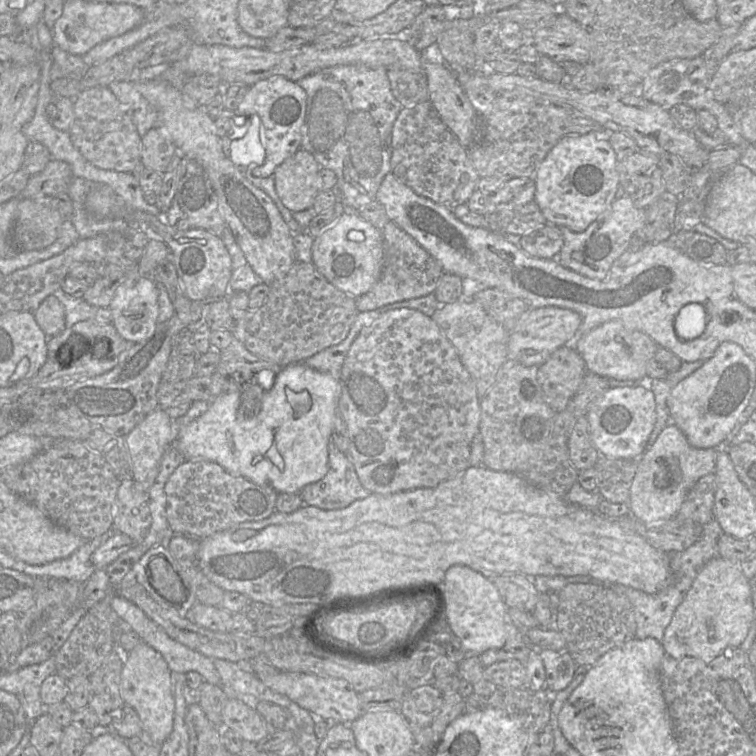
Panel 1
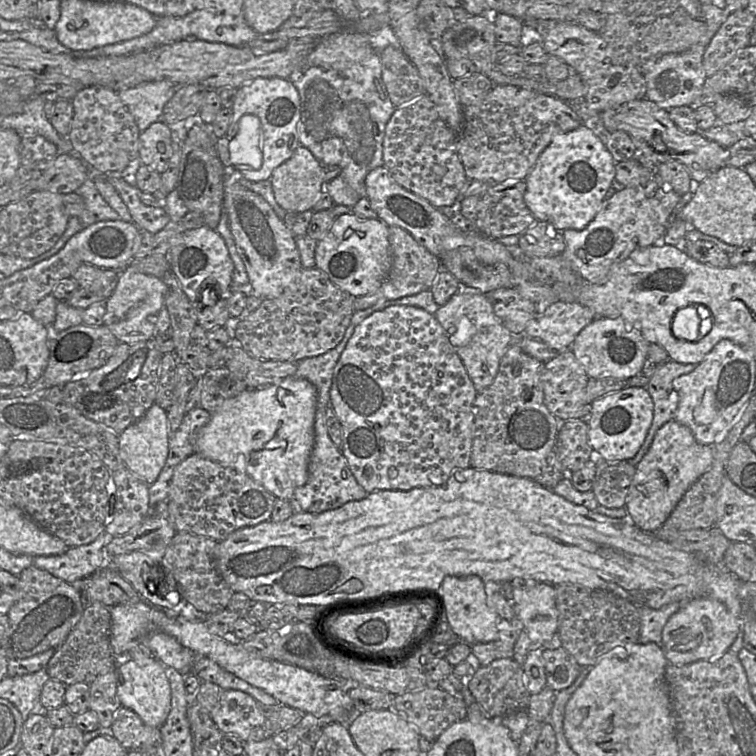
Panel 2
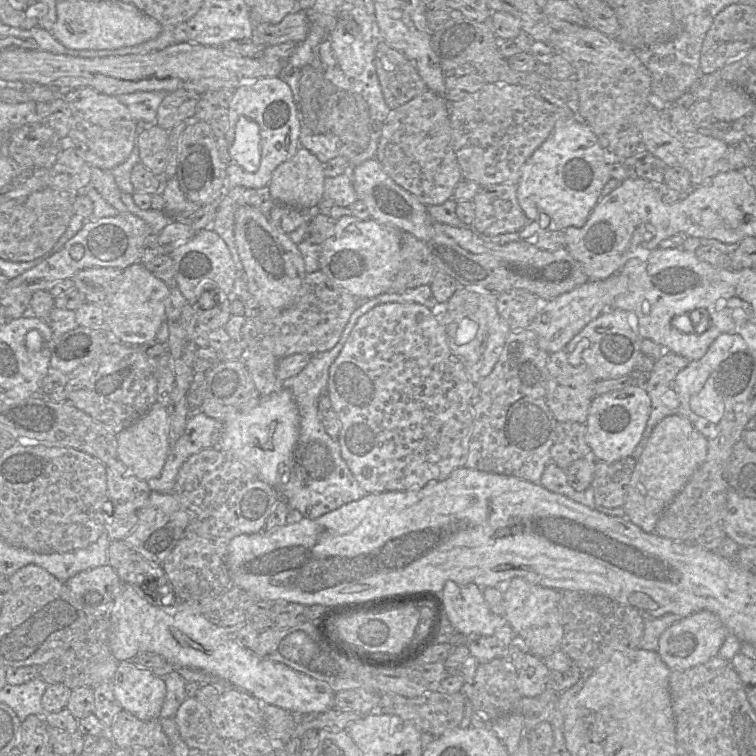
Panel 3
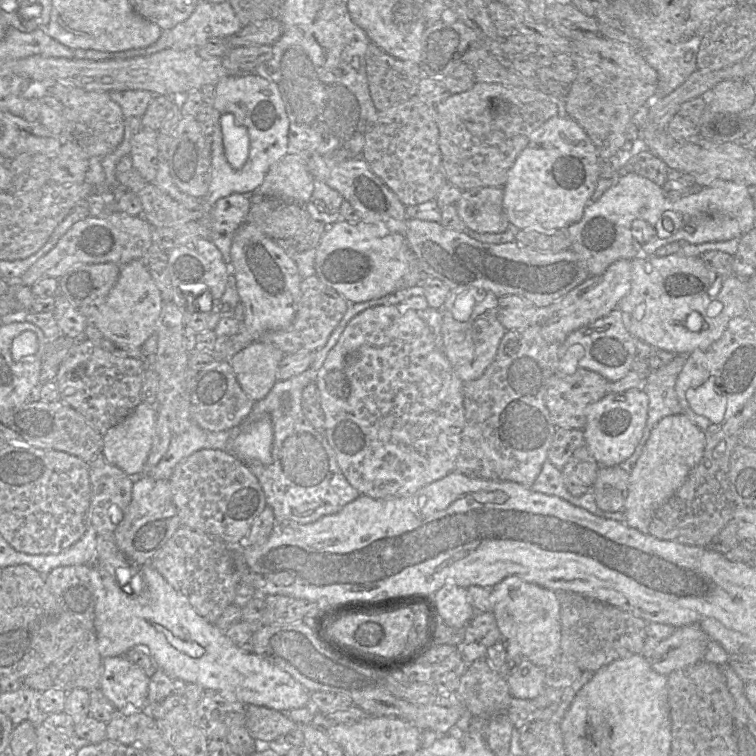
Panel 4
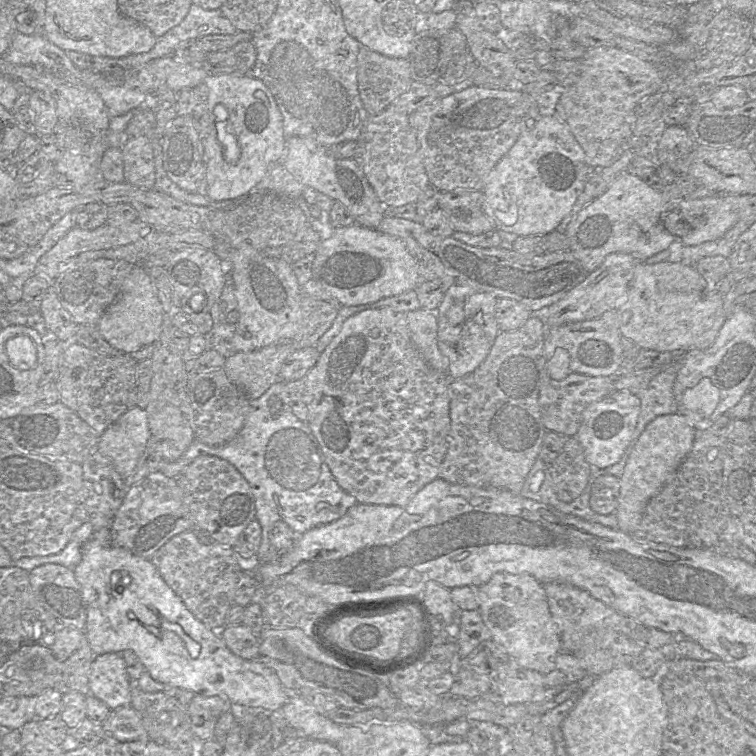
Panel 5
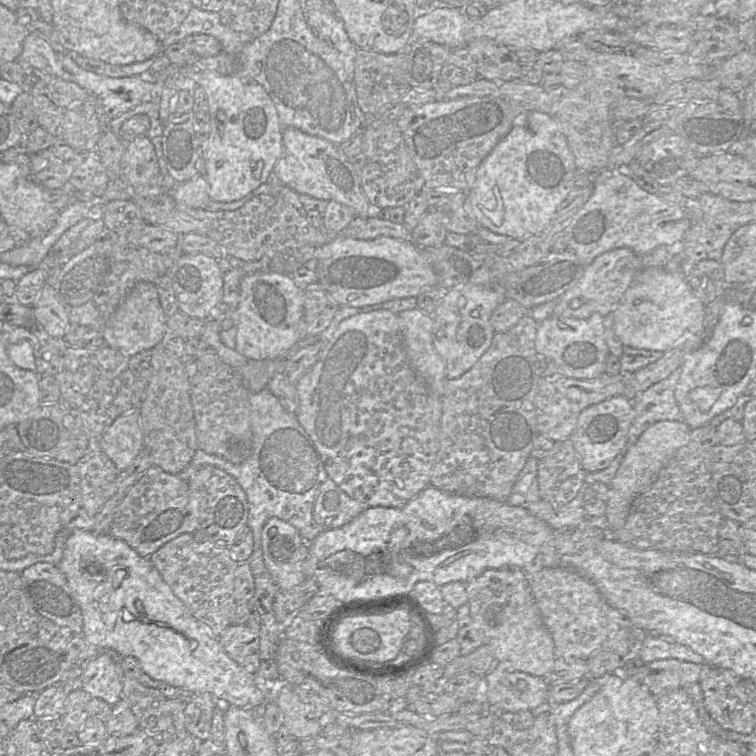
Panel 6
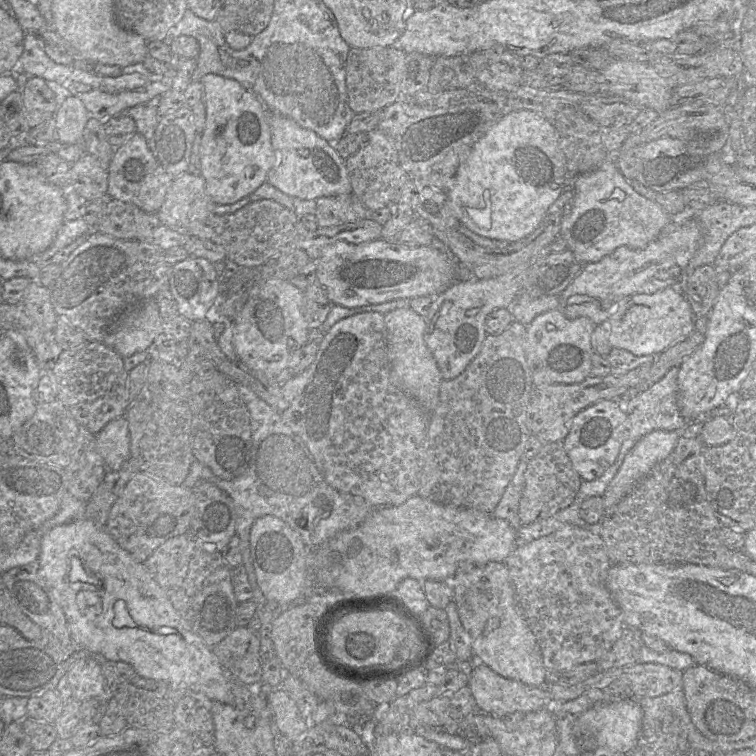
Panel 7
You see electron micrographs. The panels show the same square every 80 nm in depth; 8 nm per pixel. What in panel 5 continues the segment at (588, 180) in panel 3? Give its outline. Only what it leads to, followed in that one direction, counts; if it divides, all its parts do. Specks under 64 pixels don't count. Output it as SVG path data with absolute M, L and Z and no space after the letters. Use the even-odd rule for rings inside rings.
M542 115L490 172L483 189L483 211L496 230L518 237L549 234L571 213L591 170L568 125L557 116Z

